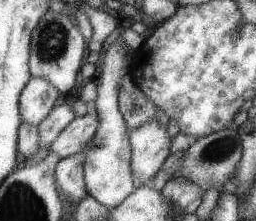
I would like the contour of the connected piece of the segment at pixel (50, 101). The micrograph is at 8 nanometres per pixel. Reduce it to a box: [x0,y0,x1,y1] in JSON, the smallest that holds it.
[18,77,61,125]

